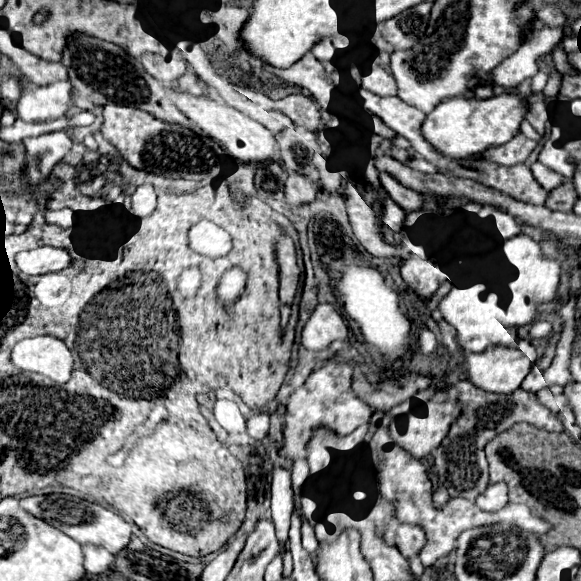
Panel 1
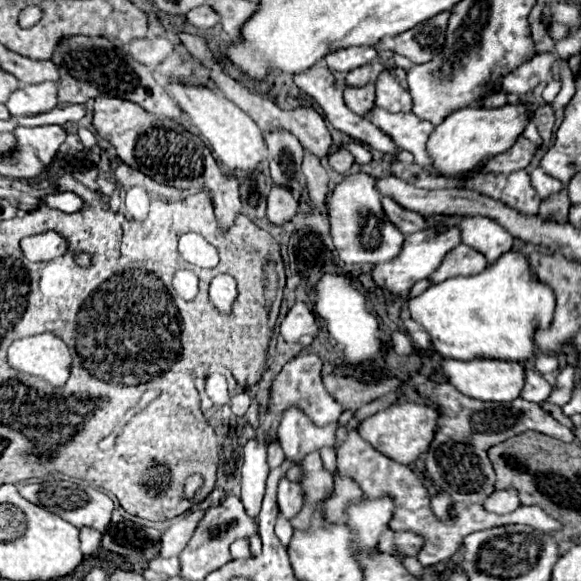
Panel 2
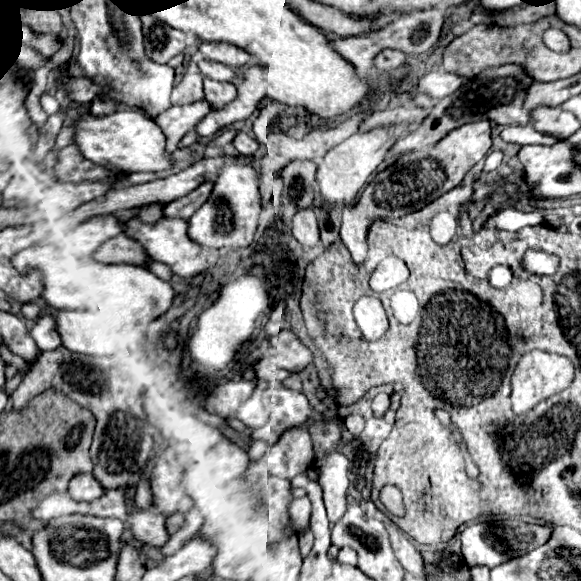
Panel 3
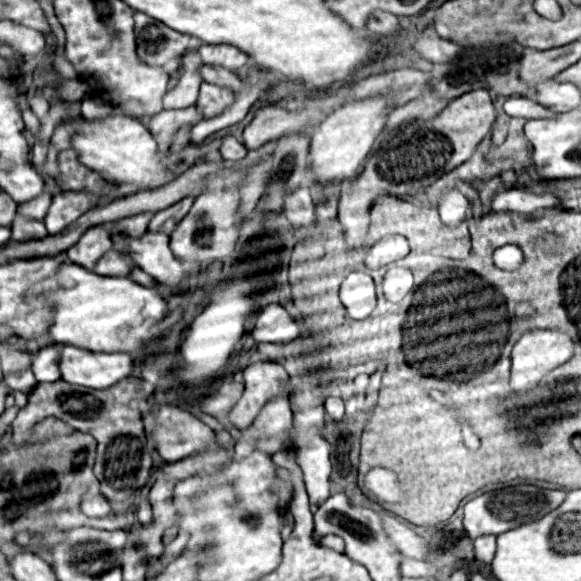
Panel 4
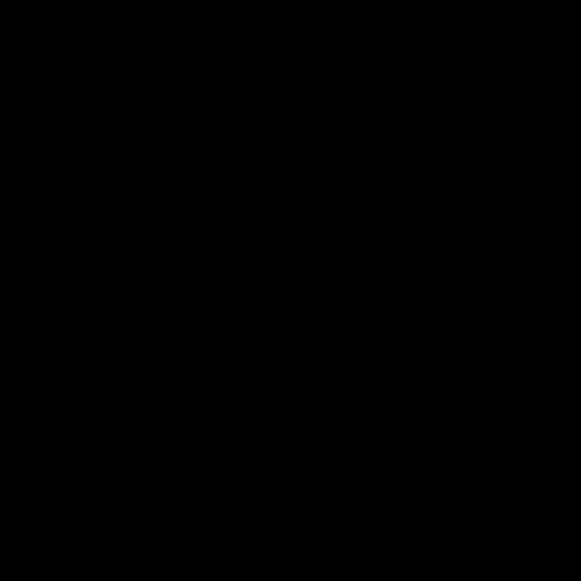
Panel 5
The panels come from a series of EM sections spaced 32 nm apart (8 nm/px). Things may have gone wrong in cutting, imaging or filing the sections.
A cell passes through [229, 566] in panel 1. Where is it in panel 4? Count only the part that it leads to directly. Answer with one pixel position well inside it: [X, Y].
[408, 544]

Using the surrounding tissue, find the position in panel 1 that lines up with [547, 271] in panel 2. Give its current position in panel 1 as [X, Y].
[552, 252]

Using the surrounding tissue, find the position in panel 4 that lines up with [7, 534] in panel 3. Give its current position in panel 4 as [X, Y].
[22, 544]

